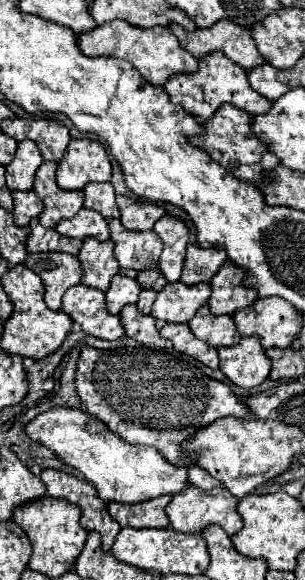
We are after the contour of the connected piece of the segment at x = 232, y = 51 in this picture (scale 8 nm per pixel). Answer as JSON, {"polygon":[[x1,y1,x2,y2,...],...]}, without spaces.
{"polygon":[[218,21,210,29,196,29,194,33,188,33,180,25,170,25,170,31,178,37,182,49,196,59,202,59,214,51,222,51,228,59,248,71,264,63,264,57,258,53,250,31,230,21]]}

